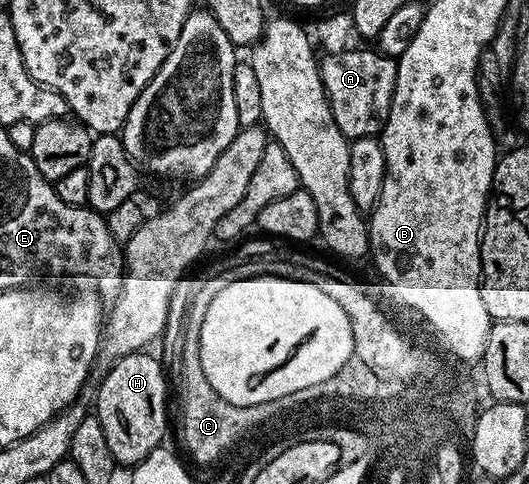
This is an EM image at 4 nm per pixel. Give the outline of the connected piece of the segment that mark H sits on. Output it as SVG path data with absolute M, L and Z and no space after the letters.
M139 351L137 353L129 353L128 356L120 358L119 361L113 362L109 366L110 369L106 373L106 378L99 384L96 389L96 415L100 419L100 427L104 427L104 439L108 439L108 451L112 451L115 462L119 466L127 465L133 467L138 462L143 461L151 451L159 448L163 444L162 436L166 433L166 393L168 397L168 378L164 372L164 366L157 356L149 357L149 352Z

